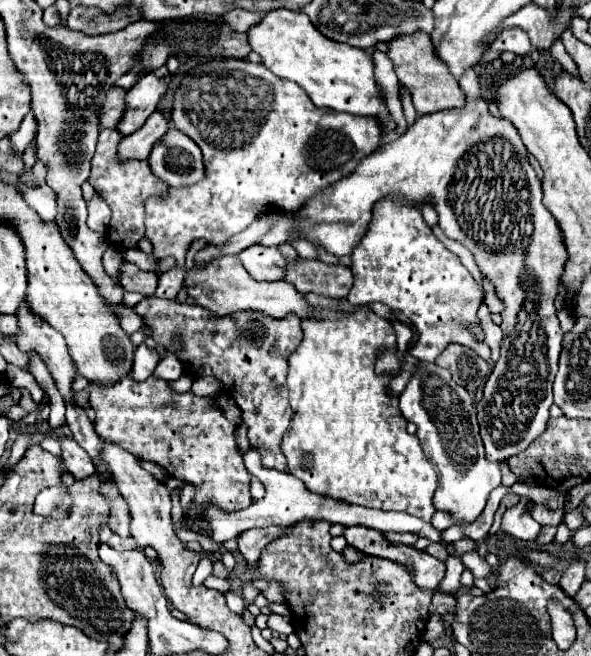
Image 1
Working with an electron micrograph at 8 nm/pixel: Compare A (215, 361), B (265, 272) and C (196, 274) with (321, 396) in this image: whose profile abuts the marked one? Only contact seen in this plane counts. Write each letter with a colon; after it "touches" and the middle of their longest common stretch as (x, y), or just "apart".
A: touches (287, 430)
B: apart
C: touches (309, 314)

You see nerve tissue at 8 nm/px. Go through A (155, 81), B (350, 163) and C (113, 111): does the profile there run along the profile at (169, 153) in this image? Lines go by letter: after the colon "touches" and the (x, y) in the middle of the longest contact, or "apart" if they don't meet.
A: apart
B: touches (202, 158)
C: apart

